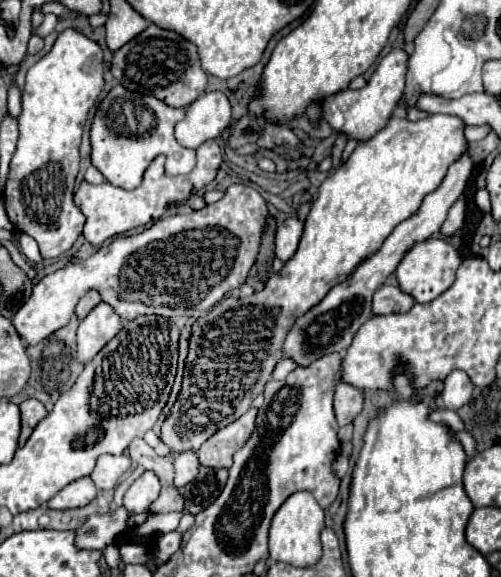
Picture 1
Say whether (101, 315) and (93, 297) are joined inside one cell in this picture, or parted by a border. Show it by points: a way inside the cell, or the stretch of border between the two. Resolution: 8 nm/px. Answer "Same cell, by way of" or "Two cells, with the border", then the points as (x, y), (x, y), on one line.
Two cells, with the border (79, 321), (84, 320), (84, 318), (86, 318), (86, 316), (88, 316), (88, 314), (96, 306), (98, 306), (98, 304), (101, 304), (101, 302)

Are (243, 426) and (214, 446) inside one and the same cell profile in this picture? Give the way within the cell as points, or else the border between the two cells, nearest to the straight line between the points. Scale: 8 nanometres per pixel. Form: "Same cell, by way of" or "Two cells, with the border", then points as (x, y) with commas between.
Same cell, by way of (226, 436)

